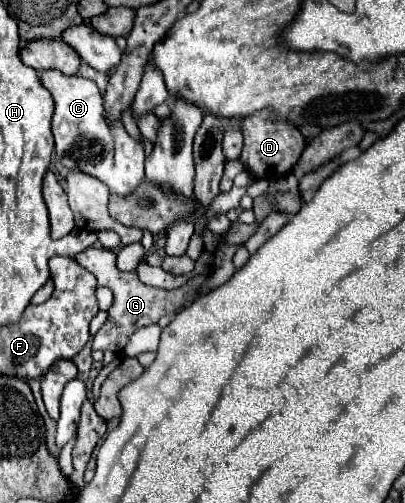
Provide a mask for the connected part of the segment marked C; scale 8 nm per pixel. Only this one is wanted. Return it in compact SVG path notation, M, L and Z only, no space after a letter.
M43 70L39 80L55 100L51 128L59 162L69 170L91 172L91 176L97 176L117 196L133 194L145 182L145 152L143 146L135 142L123 126L111 126L107 122L103 96L97 84L81 76L65 76L59 70Z

